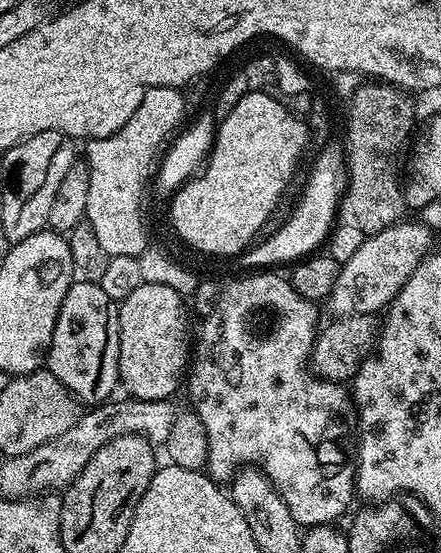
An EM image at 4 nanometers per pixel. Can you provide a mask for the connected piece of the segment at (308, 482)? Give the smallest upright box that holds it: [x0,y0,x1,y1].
[187,271,357,527]

